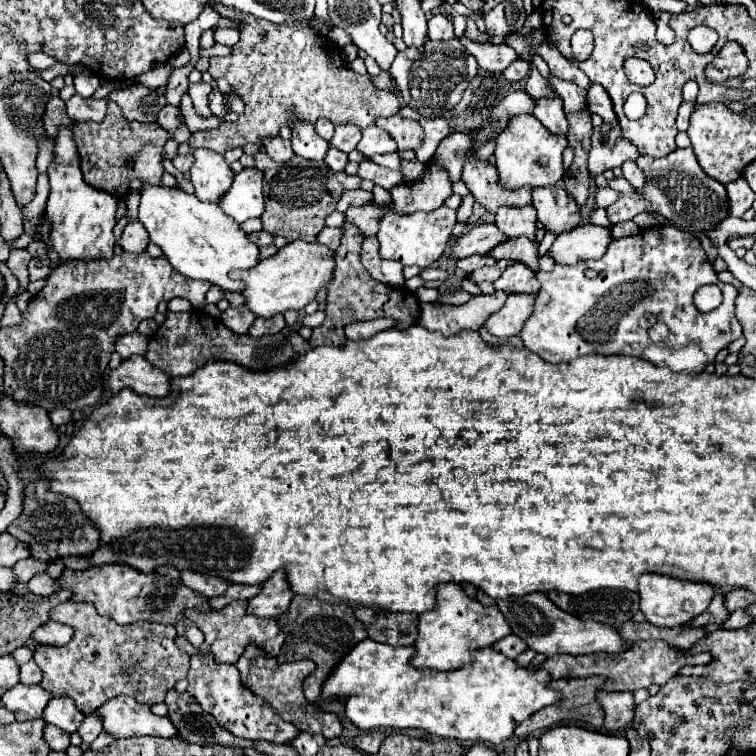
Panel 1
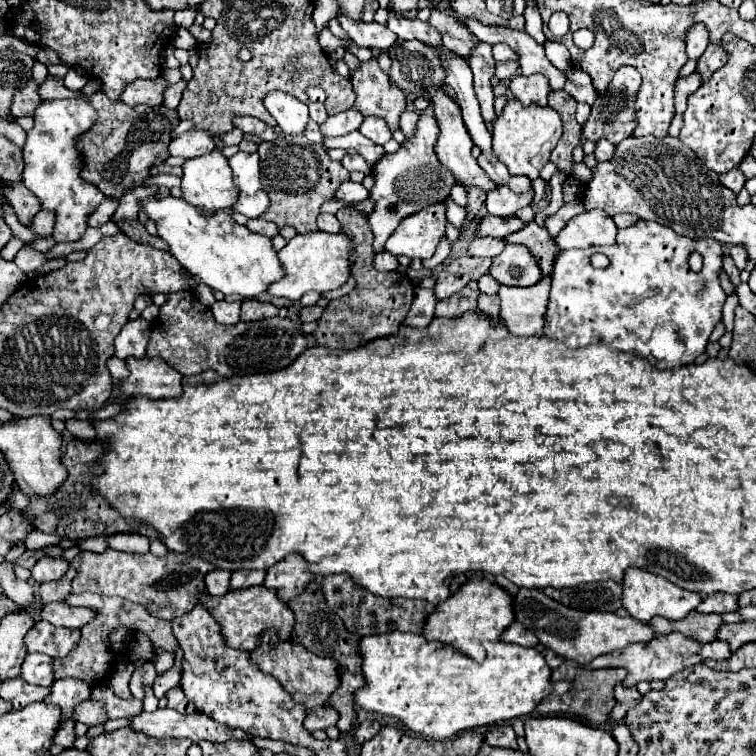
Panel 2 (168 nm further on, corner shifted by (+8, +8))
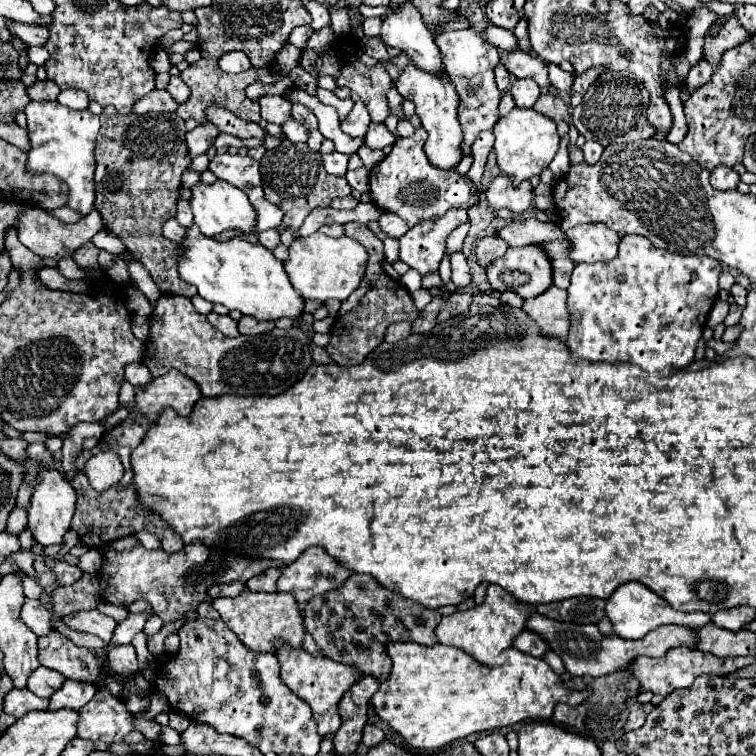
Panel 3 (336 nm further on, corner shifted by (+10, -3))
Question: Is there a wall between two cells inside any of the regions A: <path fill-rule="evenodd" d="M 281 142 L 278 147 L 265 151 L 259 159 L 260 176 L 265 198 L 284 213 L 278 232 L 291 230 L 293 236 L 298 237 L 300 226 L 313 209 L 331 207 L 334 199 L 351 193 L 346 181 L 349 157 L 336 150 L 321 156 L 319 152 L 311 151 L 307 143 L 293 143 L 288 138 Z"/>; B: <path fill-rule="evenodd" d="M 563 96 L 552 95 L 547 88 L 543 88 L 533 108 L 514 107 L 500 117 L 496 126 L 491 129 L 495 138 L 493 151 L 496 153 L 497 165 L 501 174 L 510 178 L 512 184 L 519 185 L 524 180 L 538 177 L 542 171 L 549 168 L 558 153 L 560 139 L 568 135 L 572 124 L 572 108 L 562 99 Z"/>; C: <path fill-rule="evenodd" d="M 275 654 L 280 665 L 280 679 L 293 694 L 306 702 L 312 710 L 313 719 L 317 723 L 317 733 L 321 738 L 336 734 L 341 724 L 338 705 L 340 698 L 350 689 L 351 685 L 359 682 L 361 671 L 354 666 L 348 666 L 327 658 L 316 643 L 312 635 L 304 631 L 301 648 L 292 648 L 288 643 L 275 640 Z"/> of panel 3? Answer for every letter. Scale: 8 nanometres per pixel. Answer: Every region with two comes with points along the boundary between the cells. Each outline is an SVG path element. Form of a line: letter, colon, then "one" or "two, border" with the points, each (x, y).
A: two, border (323, 156), (322, 163), (327, 172), (345, 176)
B: two, border (532, 108), (545, 114), (555, 123), (556, 132), (560, 138)
C: two, border (301, 648), (313, 655), (325, 657)

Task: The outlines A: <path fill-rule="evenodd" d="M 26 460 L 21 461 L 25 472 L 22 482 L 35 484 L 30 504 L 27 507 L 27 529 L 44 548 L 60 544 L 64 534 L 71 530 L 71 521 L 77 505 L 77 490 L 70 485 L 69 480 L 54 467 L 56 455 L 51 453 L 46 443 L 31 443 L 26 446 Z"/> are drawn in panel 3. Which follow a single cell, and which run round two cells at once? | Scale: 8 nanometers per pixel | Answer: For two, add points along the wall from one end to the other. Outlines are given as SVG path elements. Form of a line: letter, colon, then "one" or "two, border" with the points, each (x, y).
A: one

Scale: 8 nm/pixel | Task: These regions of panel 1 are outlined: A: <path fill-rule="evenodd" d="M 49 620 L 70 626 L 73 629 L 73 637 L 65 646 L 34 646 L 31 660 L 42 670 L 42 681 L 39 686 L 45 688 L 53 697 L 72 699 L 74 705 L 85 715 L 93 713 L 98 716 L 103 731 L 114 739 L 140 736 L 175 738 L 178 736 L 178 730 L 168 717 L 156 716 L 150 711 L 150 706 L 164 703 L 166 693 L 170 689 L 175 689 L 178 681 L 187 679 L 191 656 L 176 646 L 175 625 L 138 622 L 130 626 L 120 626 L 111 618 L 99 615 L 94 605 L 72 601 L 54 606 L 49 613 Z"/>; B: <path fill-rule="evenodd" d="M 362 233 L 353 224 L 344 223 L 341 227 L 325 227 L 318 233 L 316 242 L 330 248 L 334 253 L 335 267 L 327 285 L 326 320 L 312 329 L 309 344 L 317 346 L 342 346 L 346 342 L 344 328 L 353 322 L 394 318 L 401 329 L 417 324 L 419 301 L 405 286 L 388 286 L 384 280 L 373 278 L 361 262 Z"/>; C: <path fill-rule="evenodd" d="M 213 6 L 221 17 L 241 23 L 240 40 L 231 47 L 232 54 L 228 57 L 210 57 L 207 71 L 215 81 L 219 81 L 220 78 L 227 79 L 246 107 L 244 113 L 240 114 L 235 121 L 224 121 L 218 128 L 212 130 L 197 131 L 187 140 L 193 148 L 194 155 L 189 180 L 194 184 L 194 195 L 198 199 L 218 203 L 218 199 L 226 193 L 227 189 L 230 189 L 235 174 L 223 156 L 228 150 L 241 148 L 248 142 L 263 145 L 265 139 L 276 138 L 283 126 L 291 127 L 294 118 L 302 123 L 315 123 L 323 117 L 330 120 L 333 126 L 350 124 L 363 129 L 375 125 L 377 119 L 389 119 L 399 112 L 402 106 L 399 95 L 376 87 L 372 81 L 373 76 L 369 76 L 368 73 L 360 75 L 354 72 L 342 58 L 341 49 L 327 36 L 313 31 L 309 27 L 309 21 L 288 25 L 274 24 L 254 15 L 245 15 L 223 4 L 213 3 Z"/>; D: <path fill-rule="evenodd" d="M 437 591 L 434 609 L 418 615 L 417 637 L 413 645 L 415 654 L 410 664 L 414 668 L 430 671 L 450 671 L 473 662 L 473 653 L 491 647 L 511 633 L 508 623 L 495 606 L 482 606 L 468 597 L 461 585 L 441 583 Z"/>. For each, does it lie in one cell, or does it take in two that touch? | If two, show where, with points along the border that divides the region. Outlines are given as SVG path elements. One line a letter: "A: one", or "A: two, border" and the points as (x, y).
A: two, border (149, 707), (130, 695), (116, 695), (104, 701), (93, 712)
B: two, border (341, 226), (342, 235), (335, 251)
C: two, border (193, 149), (196, 147), (209, 147), (223, 154)
D: one

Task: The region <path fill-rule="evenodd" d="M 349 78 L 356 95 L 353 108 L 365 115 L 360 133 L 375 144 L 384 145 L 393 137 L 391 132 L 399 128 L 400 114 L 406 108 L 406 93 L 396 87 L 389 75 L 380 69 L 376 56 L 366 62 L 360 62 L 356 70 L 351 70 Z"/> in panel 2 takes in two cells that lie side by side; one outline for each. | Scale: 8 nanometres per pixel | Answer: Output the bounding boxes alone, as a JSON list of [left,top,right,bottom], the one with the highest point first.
[[350,57,406,131],[359,116,393,145]]

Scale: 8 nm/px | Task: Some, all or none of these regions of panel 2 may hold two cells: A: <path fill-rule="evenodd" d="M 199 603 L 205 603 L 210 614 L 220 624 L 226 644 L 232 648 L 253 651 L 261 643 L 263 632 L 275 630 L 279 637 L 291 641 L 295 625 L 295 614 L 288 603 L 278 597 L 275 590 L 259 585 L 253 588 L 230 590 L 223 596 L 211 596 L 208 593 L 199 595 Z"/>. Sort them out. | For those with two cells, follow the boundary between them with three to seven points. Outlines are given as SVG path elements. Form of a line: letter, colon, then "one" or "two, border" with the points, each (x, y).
A: one

